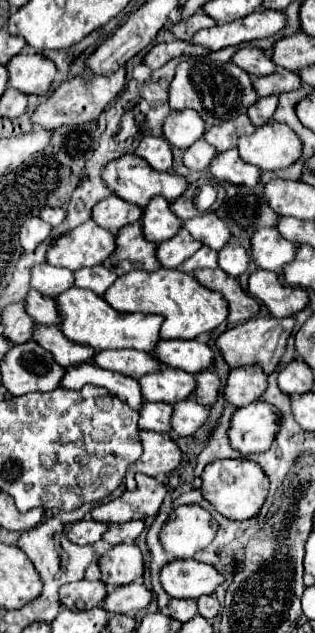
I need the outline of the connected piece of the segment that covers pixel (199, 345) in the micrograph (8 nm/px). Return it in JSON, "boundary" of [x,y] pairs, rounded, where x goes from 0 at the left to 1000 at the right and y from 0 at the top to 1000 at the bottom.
{"boundary":[[[508,537],[489,559],[514,575],[610,591],[635,591],[679,578],[673,550],[629,537]]]}

